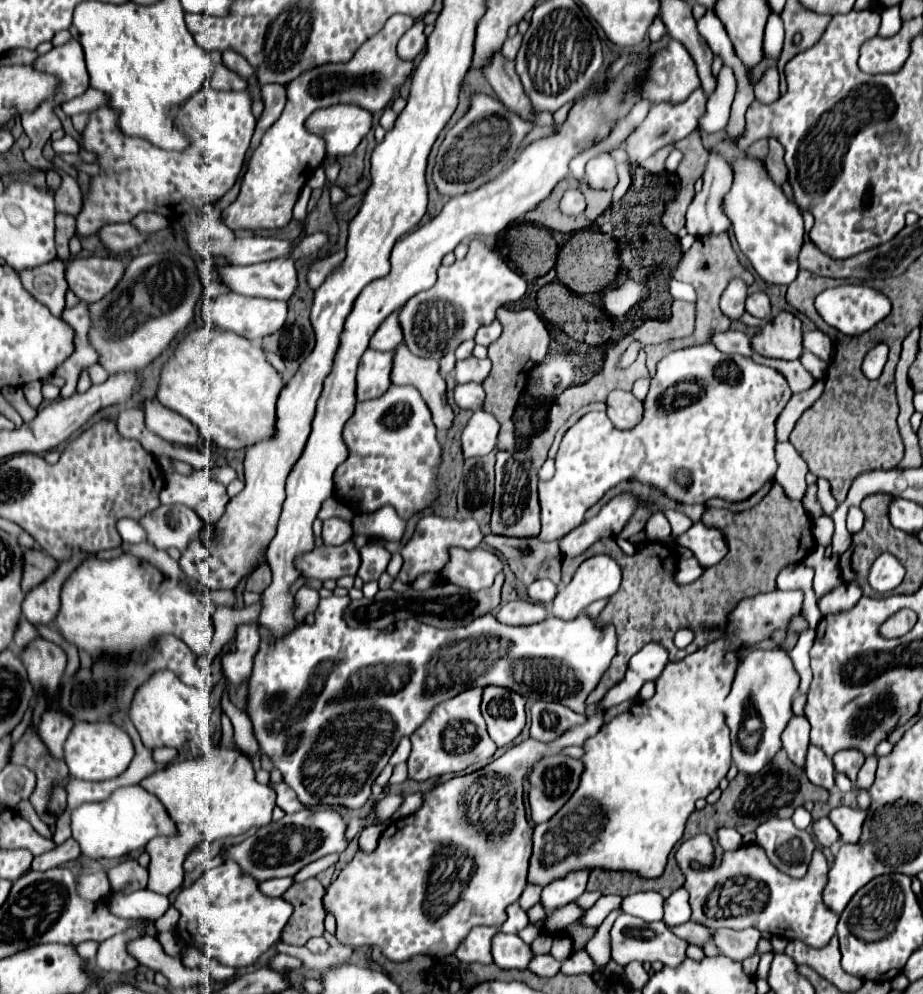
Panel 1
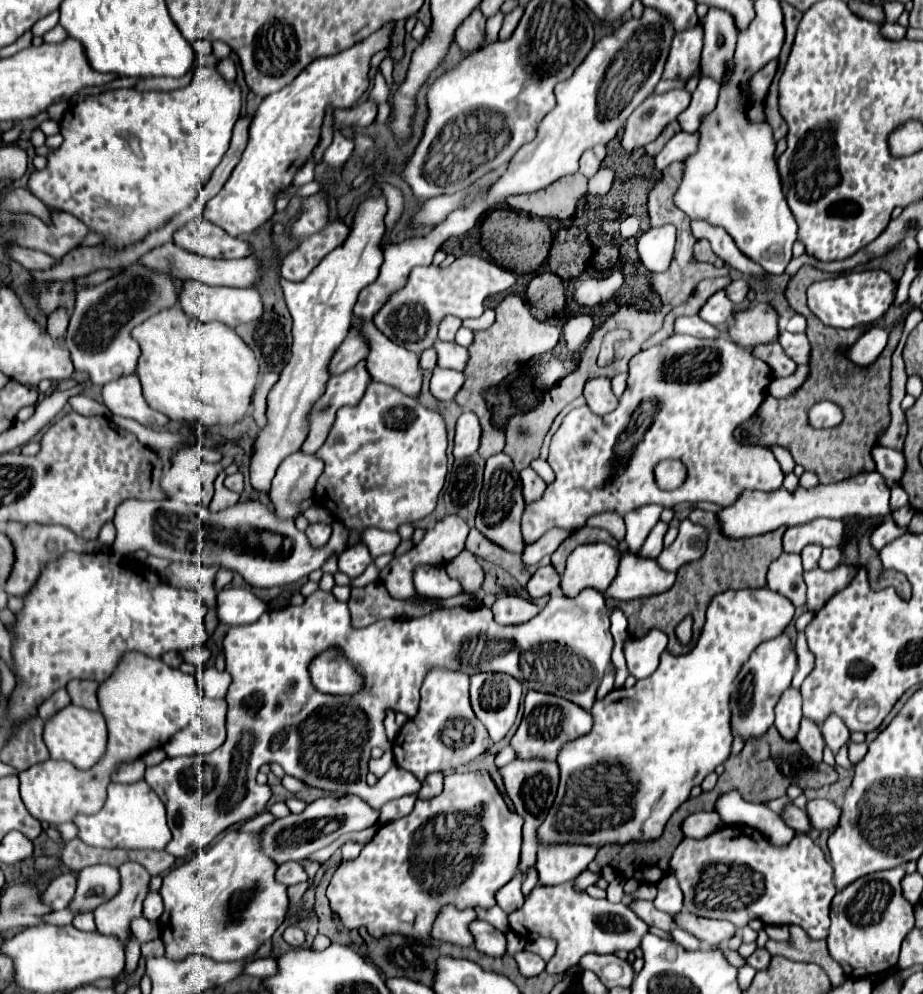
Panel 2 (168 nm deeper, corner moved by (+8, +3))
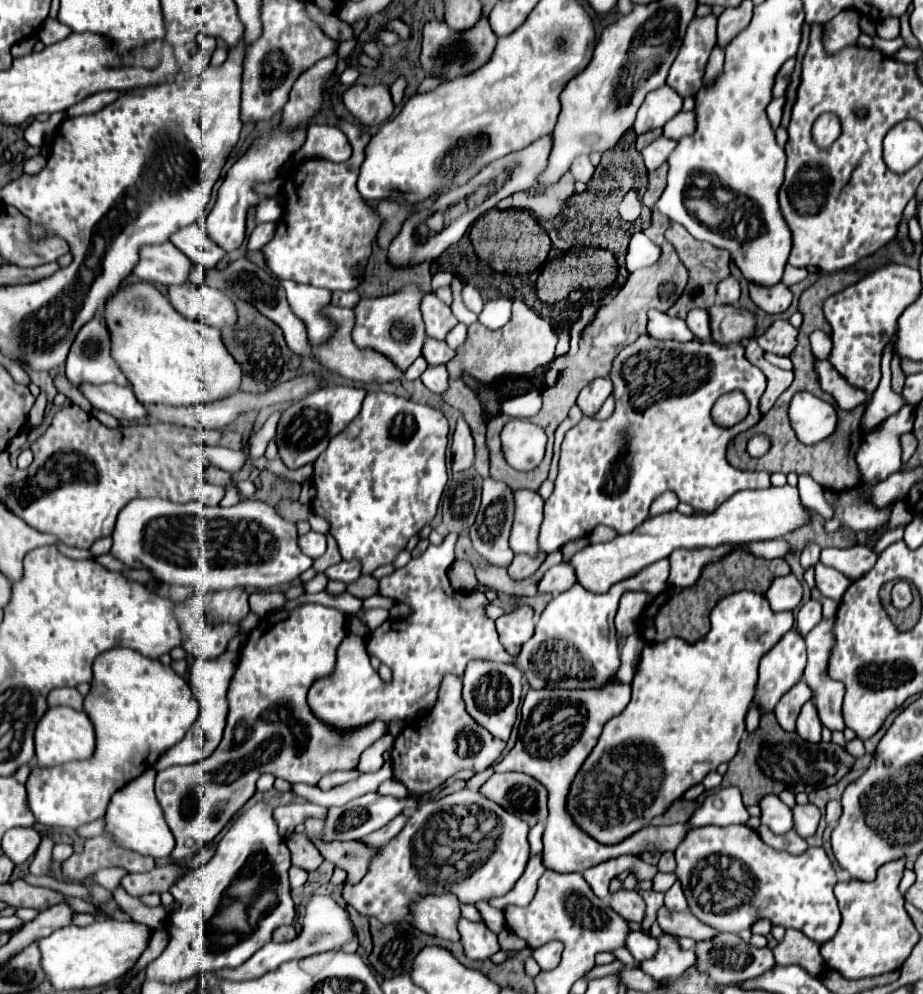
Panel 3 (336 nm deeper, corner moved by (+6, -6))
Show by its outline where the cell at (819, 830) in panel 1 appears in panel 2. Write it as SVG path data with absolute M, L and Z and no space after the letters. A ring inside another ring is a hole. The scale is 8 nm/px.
M788 806L782 816L784 816L784 820L788 822L788 826L794 828L796 832L810 832L810 830L812 830L812 824L810 824L810 818L808 818L806 810Z

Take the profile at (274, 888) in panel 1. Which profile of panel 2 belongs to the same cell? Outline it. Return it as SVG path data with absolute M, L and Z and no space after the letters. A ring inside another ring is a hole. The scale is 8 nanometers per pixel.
M292 862L292 864L282 864L278 870L276 870L276 882L284 884L284 886L292 886L292 884L298 884L298 882L304 882L308 876L302 868L300 862Z

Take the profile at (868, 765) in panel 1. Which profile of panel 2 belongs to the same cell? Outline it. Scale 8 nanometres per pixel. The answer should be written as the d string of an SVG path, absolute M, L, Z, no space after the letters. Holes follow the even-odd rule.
M850 744L848 746L848 754L850 754L850 762L852 764L858 764L860 760L862 760L862 756L866 754L866 750L868 750L868 744Z

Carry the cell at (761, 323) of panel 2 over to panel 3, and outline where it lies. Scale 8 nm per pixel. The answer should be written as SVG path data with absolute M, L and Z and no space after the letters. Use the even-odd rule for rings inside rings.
M712 305L708 315L712 339L720 345L740 343L754 333L754 315L738 305Z

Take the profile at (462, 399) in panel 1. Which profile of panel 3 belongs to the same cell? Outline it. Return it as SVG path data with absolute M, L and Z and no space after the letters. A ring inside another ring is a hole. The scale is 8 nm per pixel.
M428 365L420 379L422 379L422 383L424 383L430 391L434 391L434 393L438 393L438 395L442 395L442 391L446 391L448 373L446 373L446 367L444 367L444 365Z

